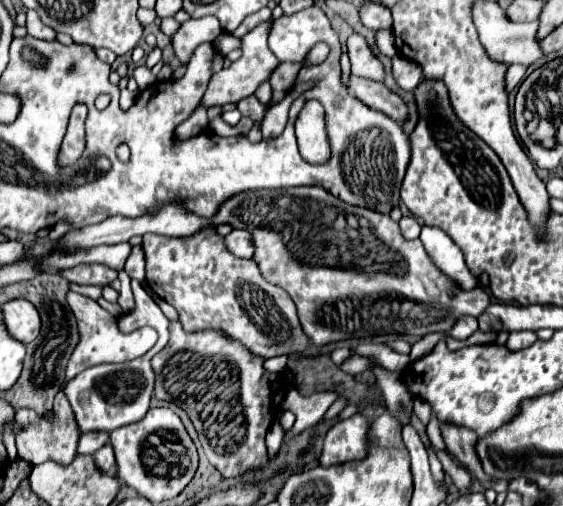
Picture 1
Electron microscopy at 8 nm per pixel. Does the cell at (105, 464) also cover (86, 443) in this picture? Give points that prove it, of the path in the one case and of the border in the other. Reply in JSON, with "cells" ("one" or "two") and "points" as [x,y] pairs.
{"cells":"two","points":[[93,456],[99,449],[101,449],[101,447],[103,447],[103,445],[106,445],[108,442],[110,442]]}

